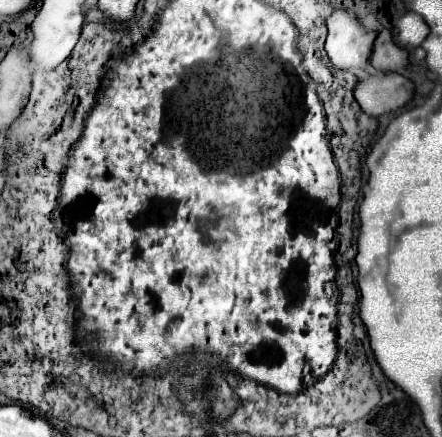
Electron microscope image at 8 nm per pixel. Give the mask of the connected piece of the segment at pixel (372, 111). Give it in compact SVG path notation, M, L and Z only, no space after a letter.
M367 73L355 87L355 99L371 117L381 117L407 105L413 97L413 83L399 73Z

